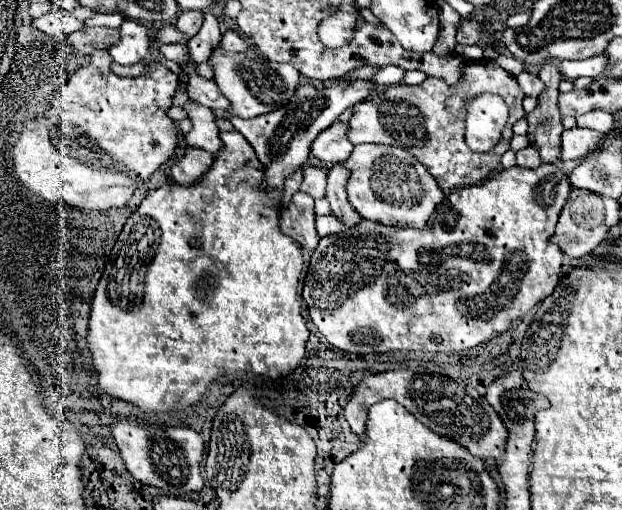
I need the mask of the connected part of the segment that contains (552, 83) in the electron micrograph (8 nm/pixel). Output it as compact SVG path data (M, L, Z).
M549 60L549 64L541 66L539 78L545 82L545 90L539 96L539 102L535 110L531 110L525 118L529 122L527 140L533 148L539 150L541 162L557 164L561 162L561 112L559 112L559 82L561 82L561 70L559 64Z

